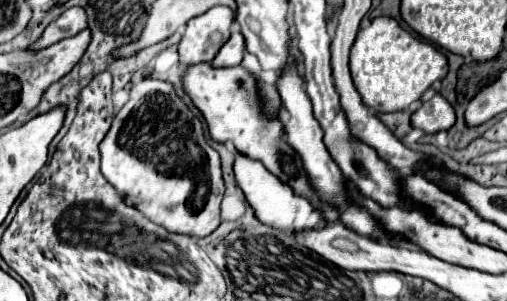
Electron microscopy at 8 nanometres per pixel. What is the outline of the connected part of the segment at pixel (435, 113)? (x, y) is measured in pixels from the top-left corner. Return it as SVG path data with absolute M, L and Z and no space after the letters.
M436 93L430 101L422 103L422 107L412 113L412 127L422 129L424 133L438 133L438 131L446 131L454 125L456 115L452 105L440 95Z

